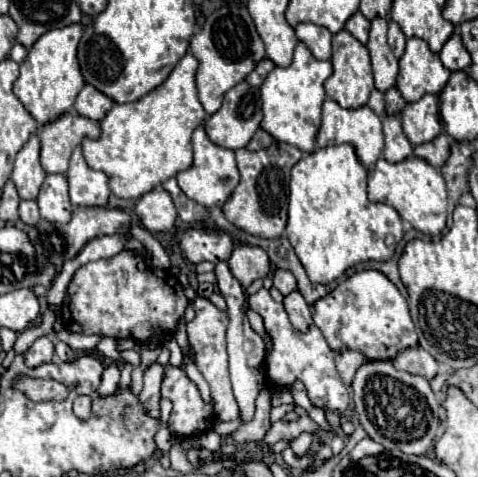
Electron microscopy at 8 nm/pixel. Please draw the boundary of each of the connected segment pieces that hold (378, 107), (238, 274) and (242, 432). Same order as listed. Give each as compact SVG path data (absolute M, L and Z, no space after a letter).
M372 91L370 99L368 99L368 107L370 107L376 115L384 117L384 115L386 115L386 113L384 113L384 95L382 95L380 91Z
M238 245L228 261L234 277L244 285L252 285L256 279L264 279L270 269L270 259L264 249L250 247L250 245Z
M262 389L262 393L260 393L260 405L256 409L254 419L248 421L248 423L242 423L234 433L230 433L230 437L236 443L246 443L246 441L258 441L258 439L262 439L264 433L270 429L268 407L270 407L270 393L266 389Z

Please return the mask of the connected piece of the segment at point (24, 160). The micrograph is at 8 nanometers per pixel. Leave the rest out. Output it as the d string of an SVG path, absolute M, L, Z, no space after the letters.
M32 135L26 147L16 155L12 181L22 199L36 199L46 173L40 165L40 137Z

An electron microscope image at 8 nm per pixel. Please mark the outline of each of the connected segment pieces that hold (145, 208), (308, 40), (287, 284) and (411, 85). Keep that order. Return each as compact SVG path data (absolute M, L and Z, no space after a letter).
M152 189L136 201L136 215L140 223L156 233L156 231L170 231L178 217L172 197L164 189Z
M302 23L296 27L296 37L300 43L304 43L310 53L320 59L320 61L328 61L332 57L332 47L330 47L330 41L332 41L332 35L326 27L318 27L318 25L312 25L312 23Z
M278 269L274 273L274 287L282 293L282 295L290 295L292 291L296 291L296 277L290 273L290 271L284 271L284 269Z
M412 37L406 41L406 51L400 59L398 91L406 103L414 103L426 93L440 95L446 87L450 71L442 65L438 53L432 53L428 43Z

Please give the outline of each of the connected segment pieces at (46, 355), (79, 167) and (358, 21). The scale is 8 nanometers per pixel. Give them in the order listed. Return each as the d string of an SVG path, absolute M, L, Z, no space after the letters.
M40 337L32 343L32 347L28 349L28 353L24 355L24 361L30 369L42 365L42 363L50 363L54 357L54 343L50 337Z
M74 149L70 169L66 173L70 183L70 199L76 207L106 207L110 197L108 177L86 165L82 149Z
M354 13L350 21L346 23L346 31L350 31L360 43L368 43L368 31L370 31L370 21L362 13Z

